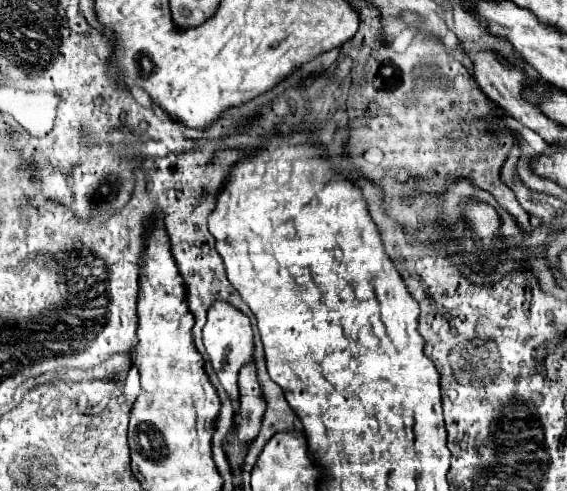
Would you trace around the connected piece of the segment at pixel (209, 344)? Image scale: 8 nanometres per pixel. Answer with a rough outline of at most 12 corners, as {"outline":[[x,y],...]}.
{"outline":[[213,303],[203,343],[239,407],[237,377],[255,355],[249,319]]}

